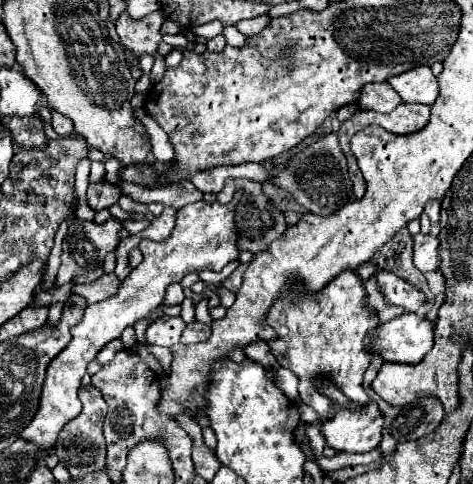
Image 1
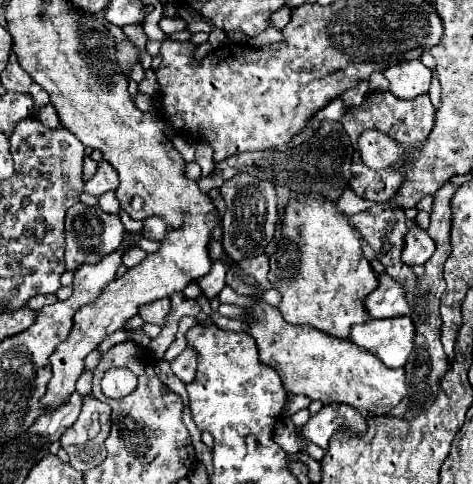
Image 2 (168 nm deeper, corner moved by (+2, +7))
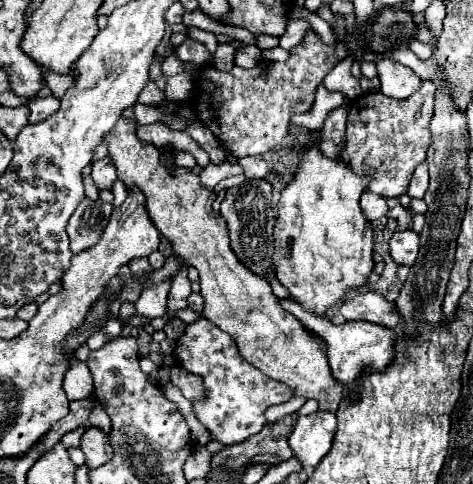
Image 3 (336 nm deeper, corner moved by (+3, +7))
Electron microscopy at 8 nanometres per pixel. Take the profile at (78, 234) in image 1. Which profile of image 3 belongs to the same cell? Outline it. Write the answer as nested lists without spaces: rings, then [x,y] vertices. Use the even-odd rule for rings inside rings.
[[[84,198],[66,226],[66,232],[70,236],[70,250],[78,254],[94,246],[100,240],[110,220],[110,214],[112,214],[112,204]]]

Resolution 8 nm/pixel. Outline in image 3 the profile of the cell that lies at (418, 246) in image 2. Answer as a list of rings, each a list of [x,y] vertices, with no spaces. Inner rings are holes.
[[[414,230],[394,232],[390,238],[390,256],[396,264],[412,266],[420,248],[420,238]]]

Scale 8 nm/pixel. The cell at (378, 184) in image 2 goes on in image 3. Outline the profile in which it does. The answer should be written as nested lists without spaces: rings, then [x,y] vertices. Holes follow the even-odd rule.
[[[422,80],[422,86],[416,94],[406,100],[394,100],[382,92],[370,92],[352,100],[346,122],[346,148],[344,154],[350,160],[352,170],[358,174],[374,174],[368,190],[392,198],[406,194],[410,178],[416,166],[426,158],[430,144],[428,124],[432,120],[436,84]]]

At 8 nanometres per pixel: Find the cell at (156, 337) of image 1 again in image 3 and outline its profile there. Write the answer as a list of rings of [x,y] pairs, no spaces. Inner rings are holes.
[[[164,280],[164,282],[148,282],[144,284],[144,290],[138,298],[136,306],[136,314],[138,316],[146,316],[146,318],[158,318],[166,314],[166,298],[170,292],[172,280]]]

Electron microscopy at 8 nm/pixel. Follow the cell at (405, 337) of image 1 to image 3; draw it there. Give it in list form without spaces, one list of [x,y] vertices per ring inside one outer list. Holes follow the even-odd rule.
[[[280,300],[282,302],[282,308],[290,314],[294,314],[302,326],[314,334],[318,334],[320,338],[324,338],[326,342],[326,352],[328,352],[328,364],[330,364],[330,370],[332,370],[332,376],[352,388],[358,380],[358,374],[362,372],[362,368],[372,368],[372,370],[380,370],[380,368],[386,368],[392,360],[392,336],[394,336],[394,330],[388,330],[388,328],[380,328],[376,324],[368,324],[368,322],[344,322],[344,324],[338,324],[334,326],[332,322],[328,322],[328,318],[324,316],[318,316],[314,312],[308,312],[306,308],[302,308],[302,304],[292,304],[292,300]]]

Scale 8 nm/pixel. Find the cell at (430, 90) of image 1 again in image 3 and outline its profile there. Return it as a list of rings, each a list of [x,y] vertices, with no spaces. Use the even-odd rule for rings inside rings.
[[[388,58],[378,60],[376,66],[378,66],[378,78],[382,82],[380,92],[384,96],[404,100],[410,98],[420,88],[420,78],[408,66]]]

